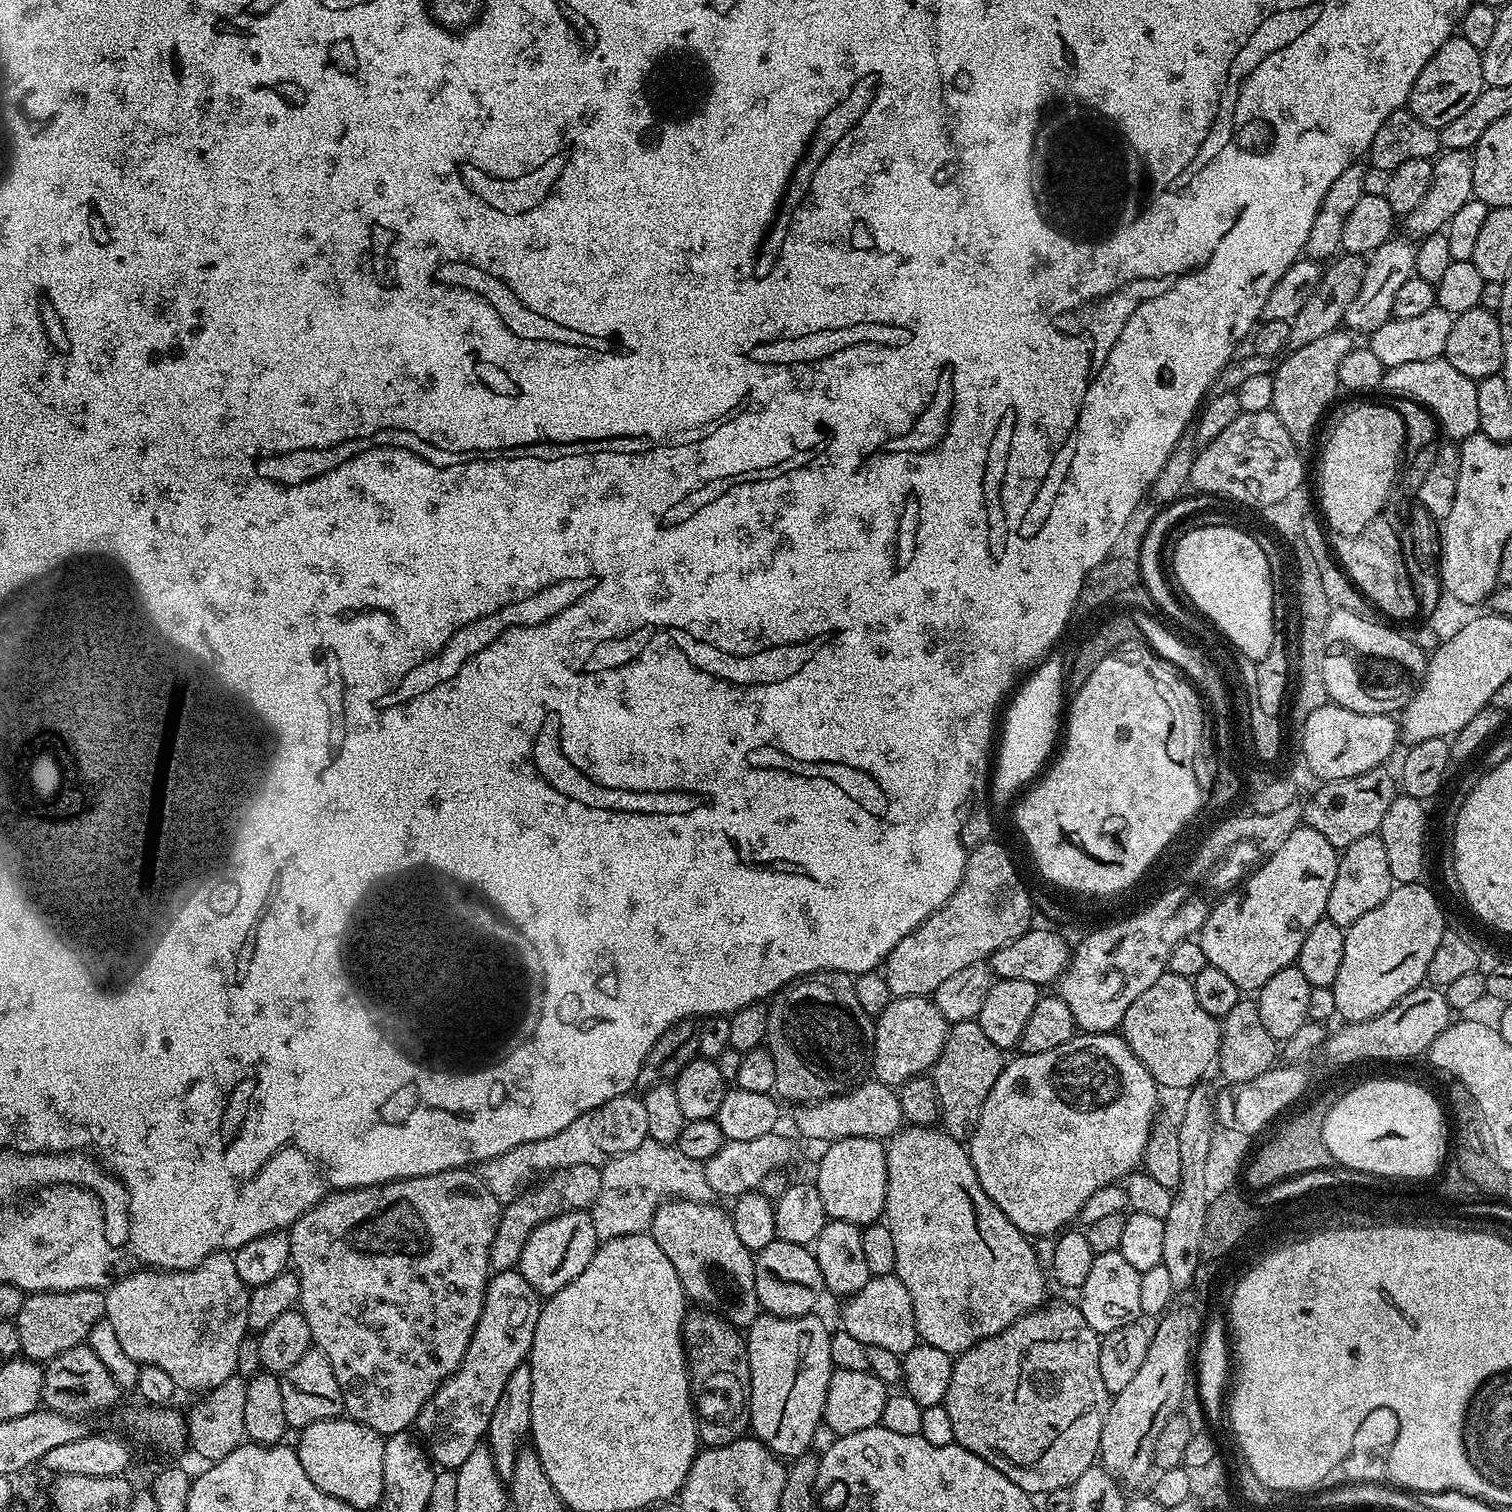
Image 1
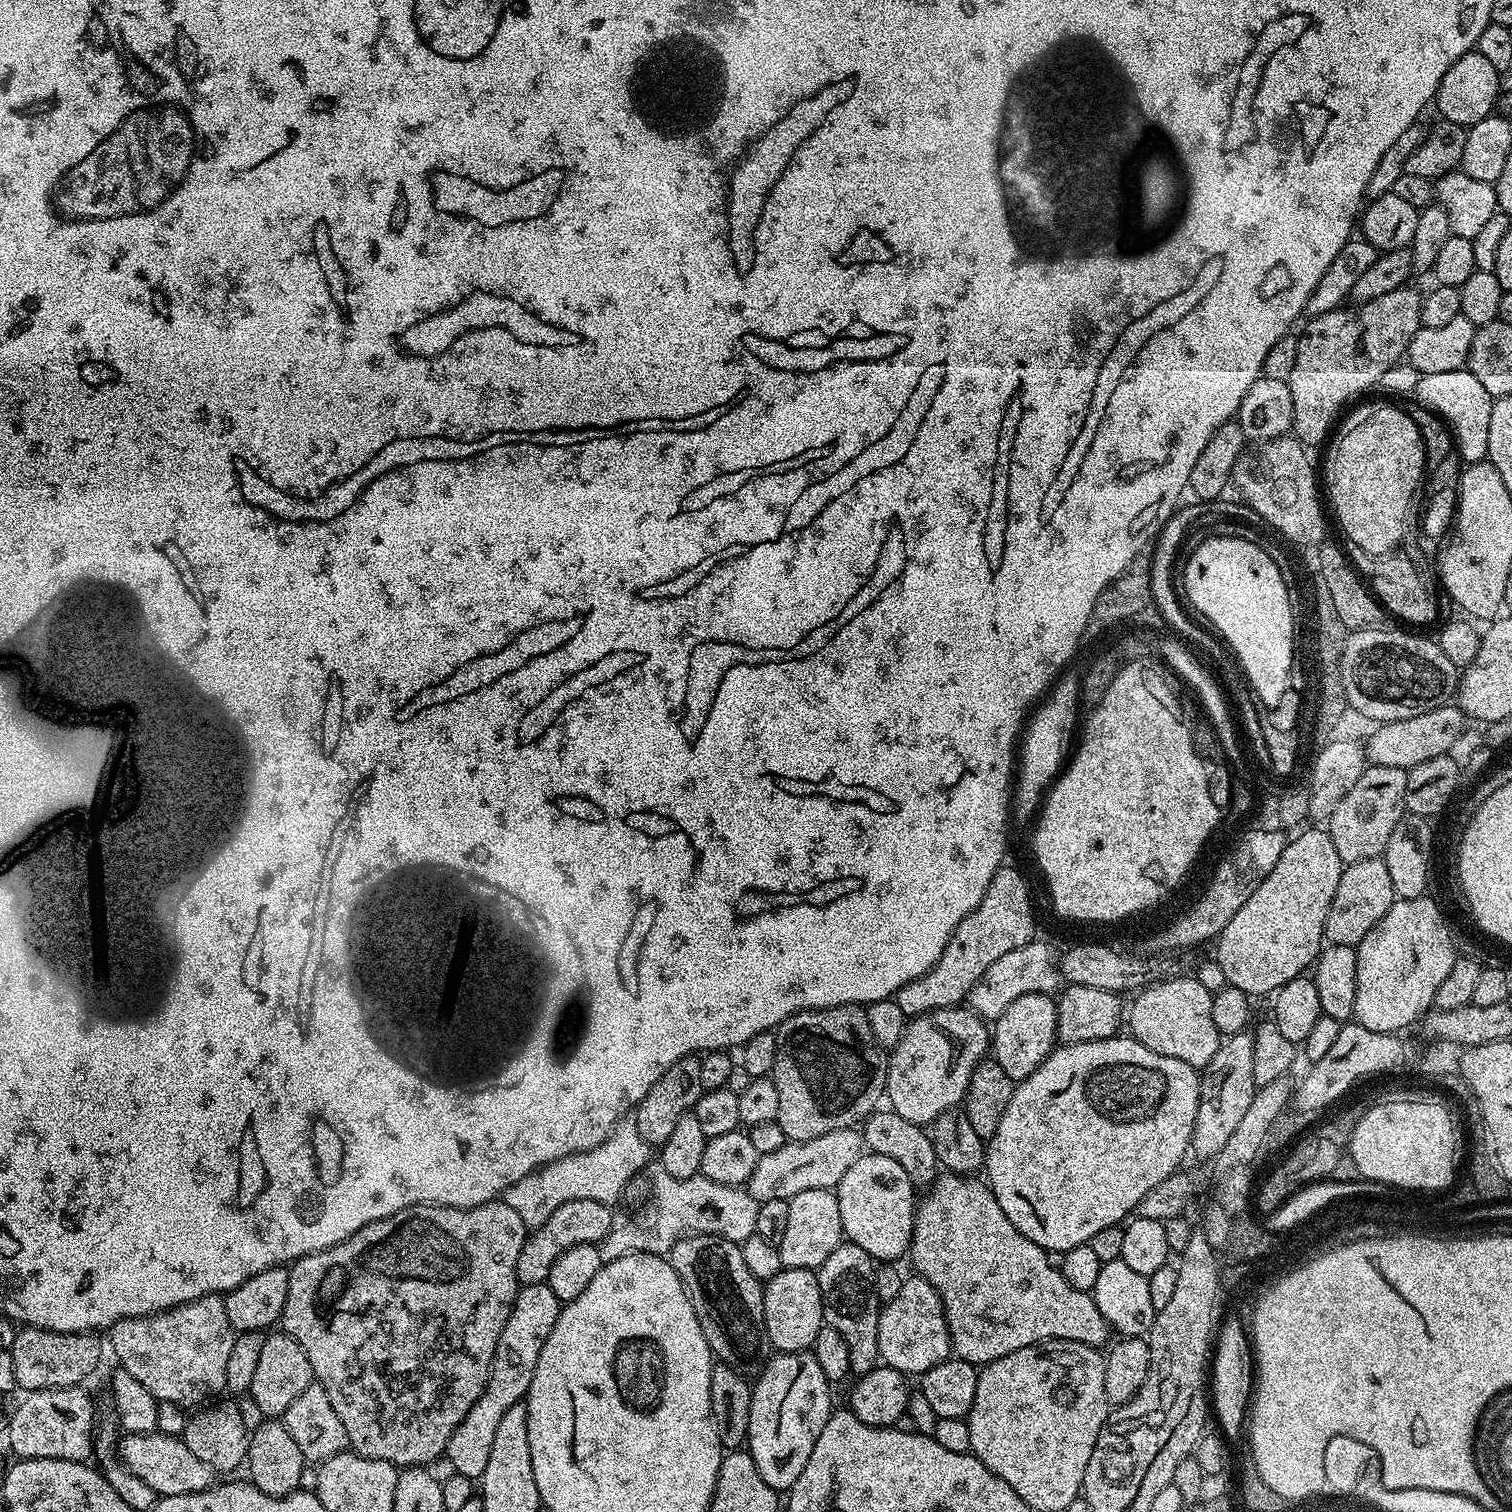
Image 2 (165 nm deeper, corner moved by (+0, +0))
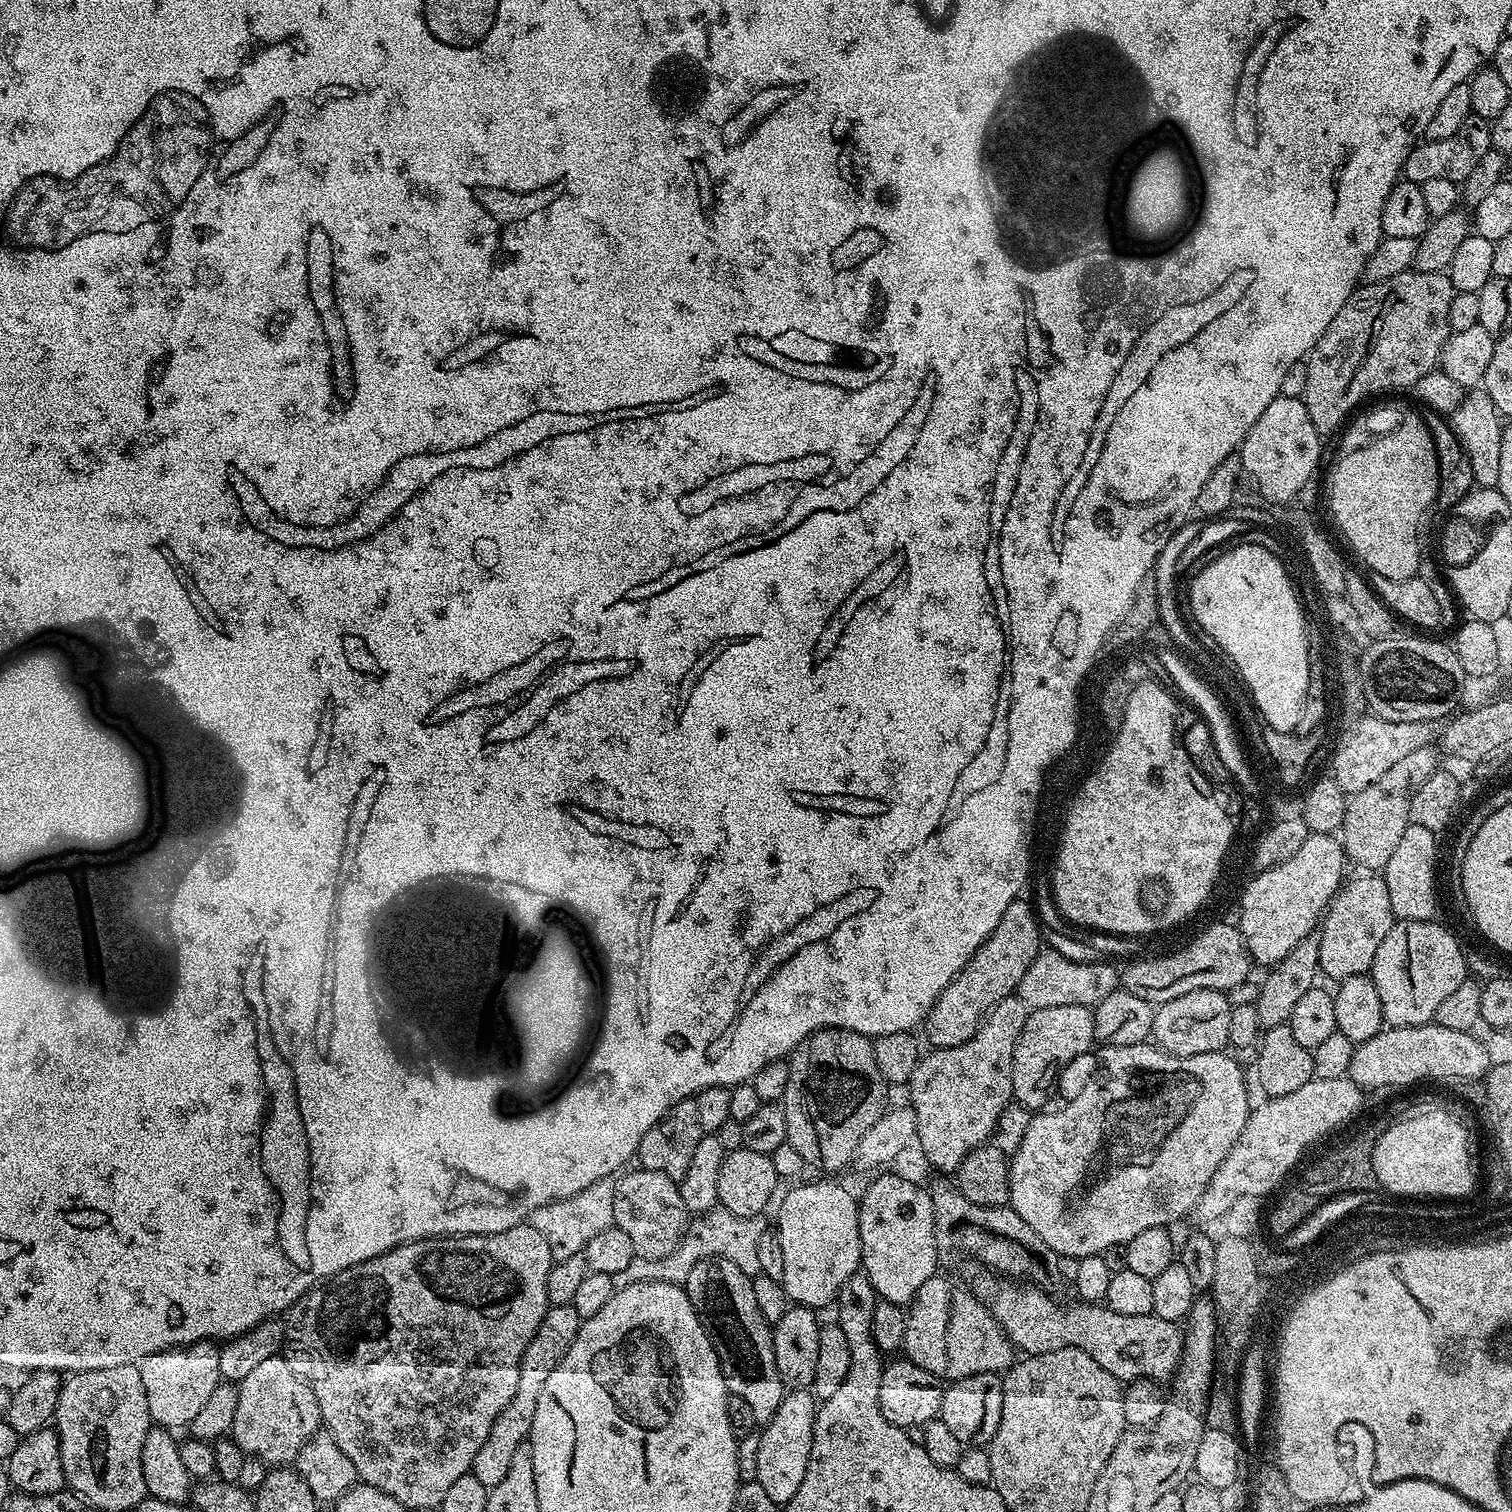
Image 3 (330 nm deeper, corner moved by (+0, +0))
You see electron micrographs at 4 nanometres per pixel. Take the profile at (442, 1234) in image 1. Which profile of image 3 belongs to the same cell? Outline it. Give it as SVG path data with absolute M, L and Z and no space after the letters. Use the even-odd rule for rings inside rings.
M528 1222L485 1236L430 1236L426 1240L406 1242L389 1252L378 1254L378 1258L370 1258L358 1266L350 1266L329 1276L292 1304L284 1320L282 1355L314 1390L323 1427L331 1433L338 1446L342 1446L342 1454L346 1454L346 1458L354 1462L354 1470L363 1483L390 1494L390 1498L398 1498L405 1510L436 1510L439 1509L442 1498L446 1498L451 1484L471 1473L474 1454L482 1450L482 1442L486 1442L490 1426L494 1426L494 1418L498 1418L498 1414L502 1414L502 1410L510 1406L510 1398L514 1398L514 1392L518 1390L518 1370L522 1354L550 1307L546 1294L546 1278L553 1263L546 1238L542 1238L542 1234L538 1234L538 1230L534 1230Z

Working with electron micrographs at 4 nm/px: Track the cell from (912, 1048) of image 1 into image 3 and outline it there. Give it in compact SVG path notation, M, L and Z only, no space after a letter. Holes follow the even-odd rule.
M1013 994L1002 998L1002 1002L998 1002L992 1007L992 1011L988 1013L986 1019L976 1029L975 1034L966 1042L962 1042L962 1046L950 1046L949 1048L932 1048L925 1051L920 1057L918 1066L914 1070L914 1074L908 1079L906 1091L912 1101L910 1107L913 1114L916 1115L916 1140L918 1146L924 1151L924 1156L937 1168L937 1173L952 1174L959 1168L960 1164L966 1158L966 1154L970 1154L975 1148L981 1148L986 1143L993 1139L996 1123L1002 1114L1002 1110L1006 1110L1008 1104L1013 1103L1014 1097L1012 1094L1012 1075L1014 1074L1014 1046L1018 1046L1018 1034L1022 1034L1022 1026L1026 1026L1026 1018L1030 1009L1026 1006L1026 1002L1022 1002L1022 998L1018 994Z

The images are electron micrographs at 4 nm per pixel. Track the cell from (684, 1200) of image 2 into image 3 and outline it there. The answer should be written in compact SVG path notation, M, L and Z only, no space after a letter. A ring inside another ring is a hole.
M719 1206L710 1209L709 1212L701 1212L687 1225L687 1231L678 1242L677 1248L668 1257L650 1261L641 1256L633 1256L630 1266L626 1266L626 1270L618 1270L618 1274L611 1276L613 1285L616 1288L634 1286L638 1282L670 1282L683 1285L684 1279L690 1274L690 1270L694 1270L698 1261L711 1256L726 1258L730 1262L734 1262L734 1266L738 1266L738 1270L753 1277L760 1272L758 1242L770 1226L769 1221L764 1221L764 1219L763 1215L730 1214L730 1210Z

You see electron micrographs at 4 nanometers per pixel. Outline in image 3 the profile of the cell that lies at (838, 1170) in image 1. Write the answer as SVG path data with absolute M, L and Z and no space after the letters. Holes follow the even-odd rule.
M880 1176L865 1190L864 1197L859 1197L858 1207L863 1275L872 1283L880 1300L889 1300L901 1306L911 1305L918 1290L922 1290L922 1282L926 1282L938 1272L931 1191L927 1187L919 1188L914 1181L907 1180L904 1176Z

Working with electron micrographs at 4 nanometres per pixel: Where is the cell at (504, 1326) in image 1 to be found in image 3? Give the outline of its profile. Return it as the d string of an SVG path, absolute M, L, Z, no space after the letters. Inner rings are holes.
M558 1304L549 1307L548 1313L542 1318L542 1324L530 1338L530 1344L522 1354L522 1362L518 1370L518 1390L514 1398L510 1398L510 1406L494 1418L494 1426L490 1426L490 1434L486 1442L482 1442L482 1450L474 1454L471 1476L478 1478L482 1486L488 1489L498 1486L502 1478L510 1471L510 1462L514 1459L514 1450L522 1446L532 1434L534 1409L538 1406L538 1394L542 1394L542 1386L546 1386L546 1378L550 1378L550 1370L558 1366L560 1359L570 1350L574 1338L578 1334L582 1317L572 1309L571 1304Z

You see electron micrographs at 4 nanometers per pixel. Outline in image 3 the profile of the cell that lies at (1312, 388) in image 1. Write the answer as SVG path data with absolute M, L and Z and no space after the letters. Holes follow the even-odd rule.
M1409 270L1398 274L1398 278L1386 278L1386 282L1357 287L1306 357L1308 373L1302 399L1306 410L1310 410L1310 422L1314 422L1321 437L1328 438L1340 423L1343 425L1367 396L1391 388L1411 389L1423 376L1437 371L1444 343L1450 335L1448 319L1453 295L1450 278L1443 272Z

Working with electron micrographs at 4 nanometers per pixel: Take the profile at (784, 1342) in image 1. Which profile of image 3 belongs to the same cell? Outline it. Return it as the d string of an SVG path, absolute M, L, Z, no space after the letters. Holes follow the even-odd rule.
M788 1390L785 1391L782 1402L770 1418L770 1422L763 1425L760 1441L756 1444L756 1476L755 1483L766 1490L770 1502L778 1505L786 1505L794 1494L798 1494L798 1486L802 1486L802 1478L806 1478L806 1462L810 1462L810 1442L814 1442L814 1422L816 1421L816 1409L818 1401L811 1391L808 1390Z

